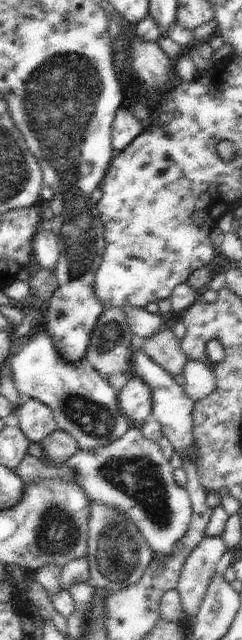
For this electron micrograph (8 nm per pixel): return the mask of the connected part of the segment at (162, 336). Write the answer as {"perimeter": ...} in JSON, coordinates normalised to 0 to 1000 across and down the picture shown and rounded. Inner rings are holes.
{"perimeter":[[[690,502],[682,517],[607,530],[583,542],[607,552],[607,558],[624,558],[649,570],[665,570],[707,589],[748,586],[773,567],[773,555],[748,548],[748,533],[707,523],[707,508],[723,505],[740,502]]]}

